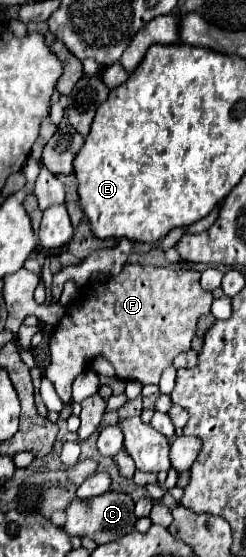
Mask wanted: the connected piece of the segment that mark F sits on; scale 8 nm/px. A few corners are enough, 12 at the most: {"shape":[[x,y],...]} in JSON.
{"shape":[[128,263],[68,305],[44,375],[64,403],[96,355],[158,383],[212,293]]}

